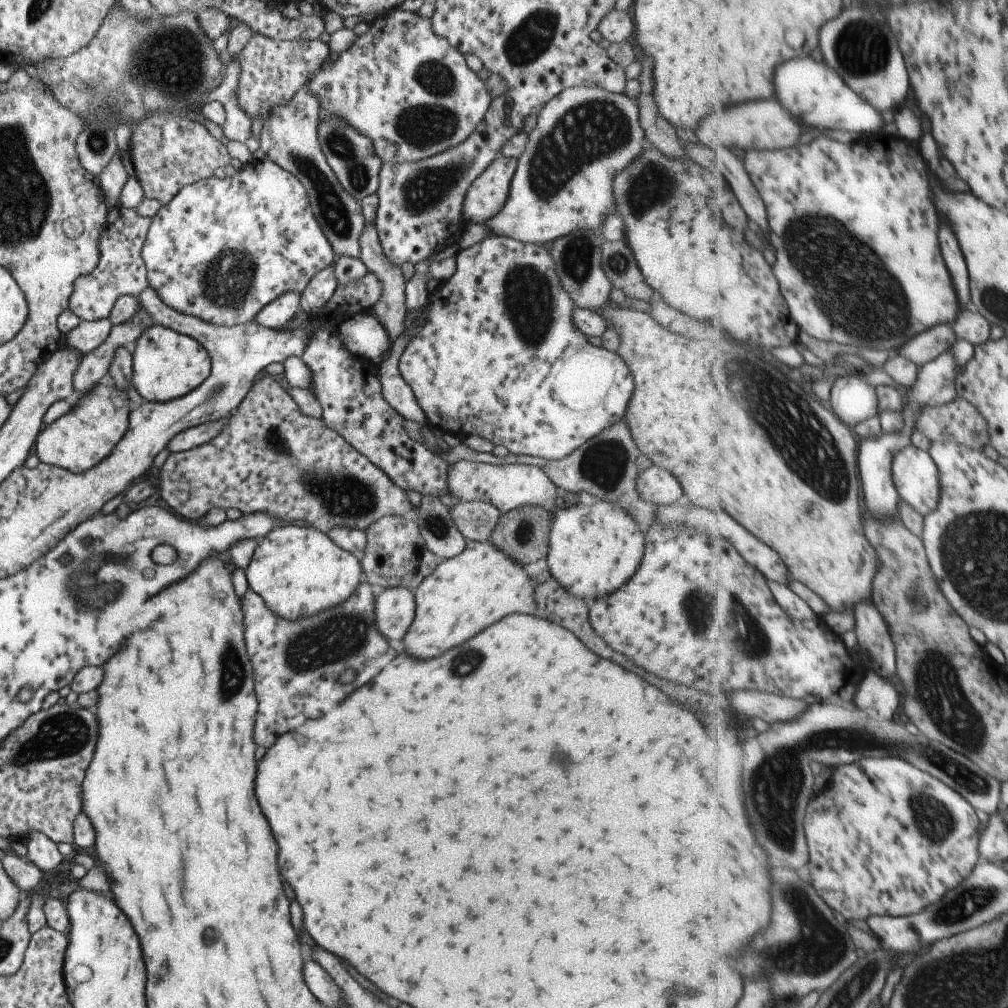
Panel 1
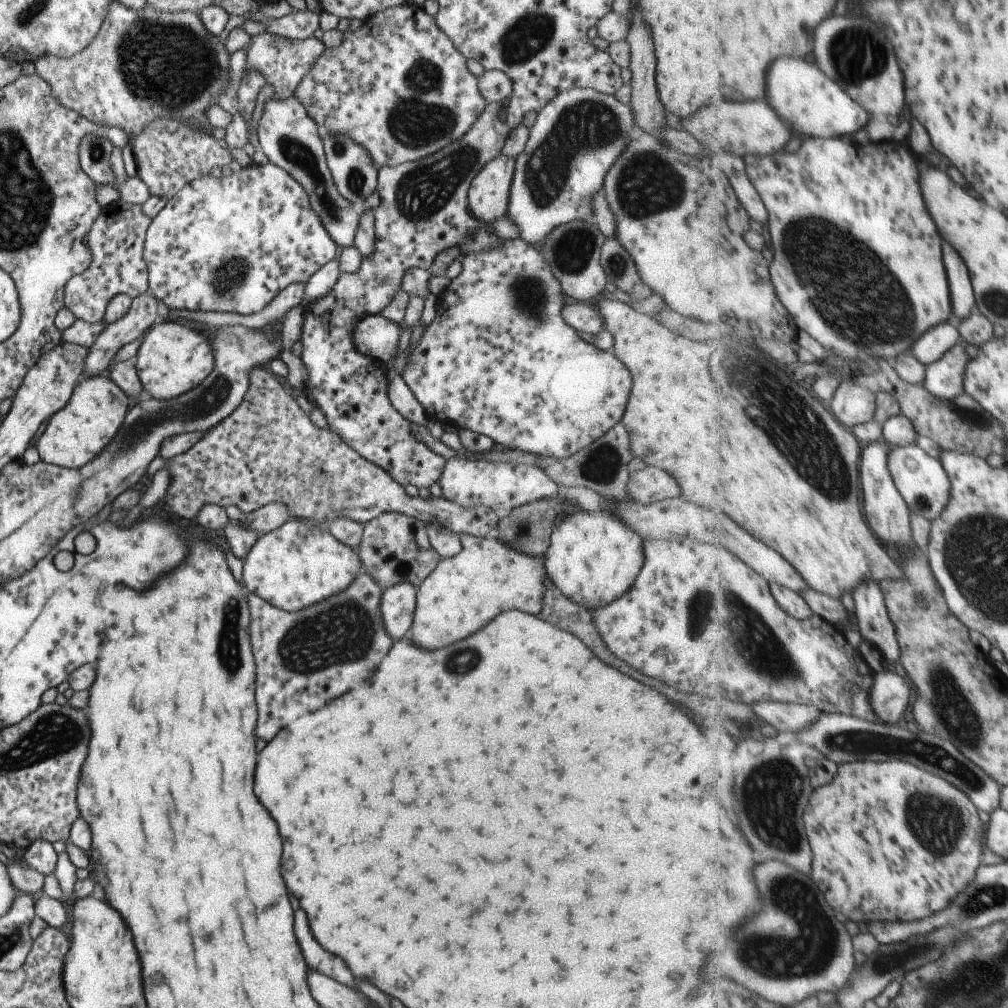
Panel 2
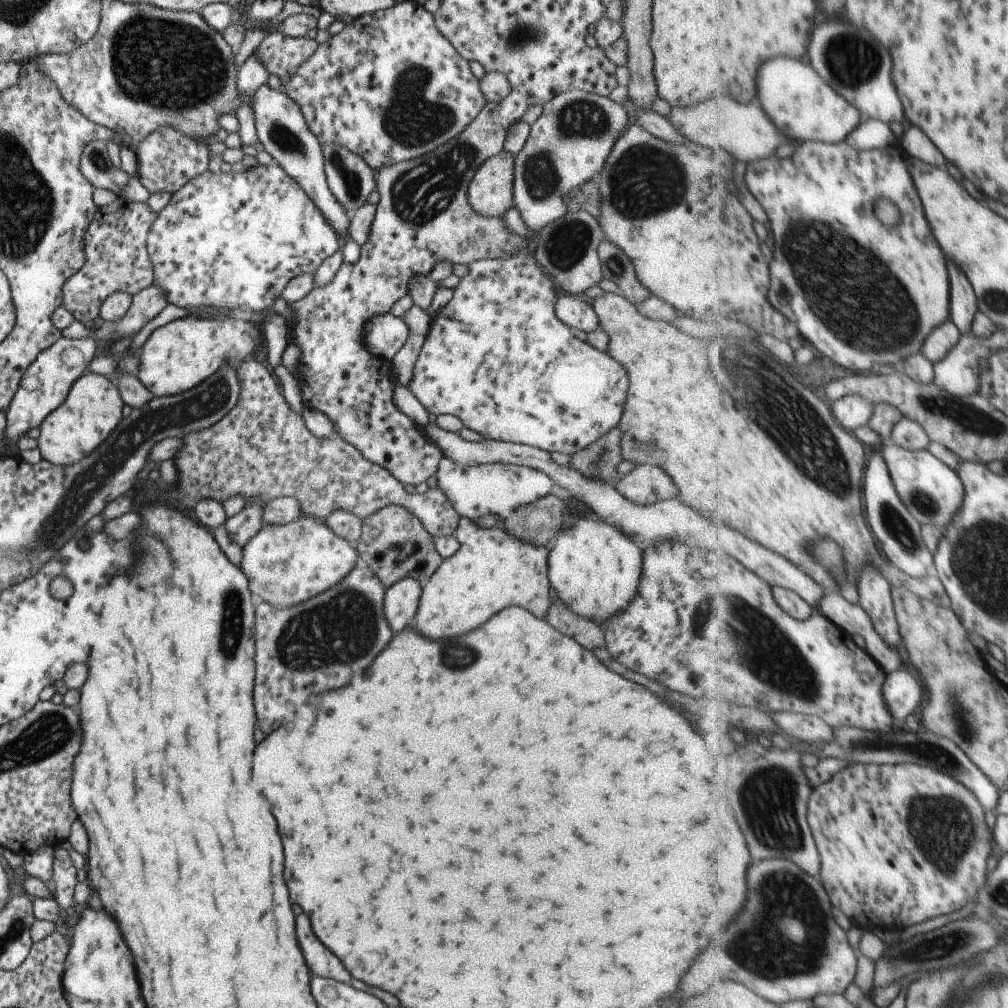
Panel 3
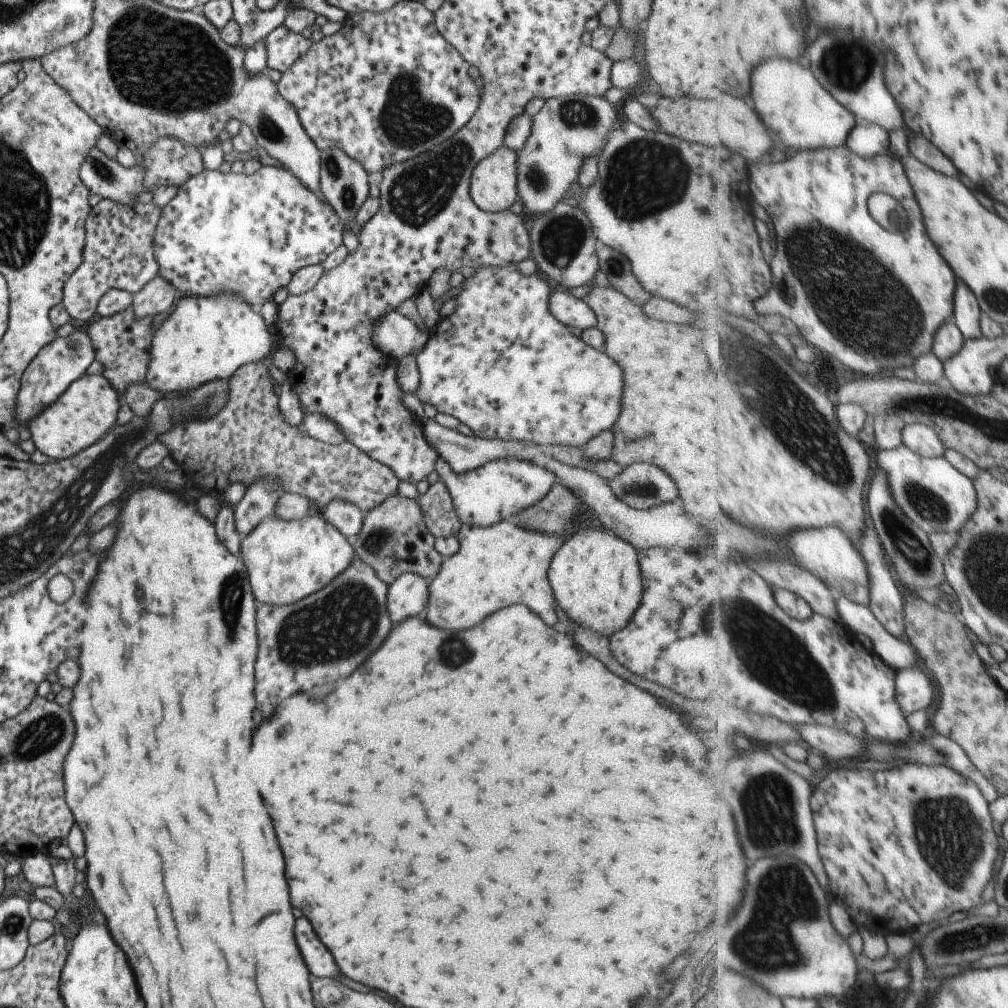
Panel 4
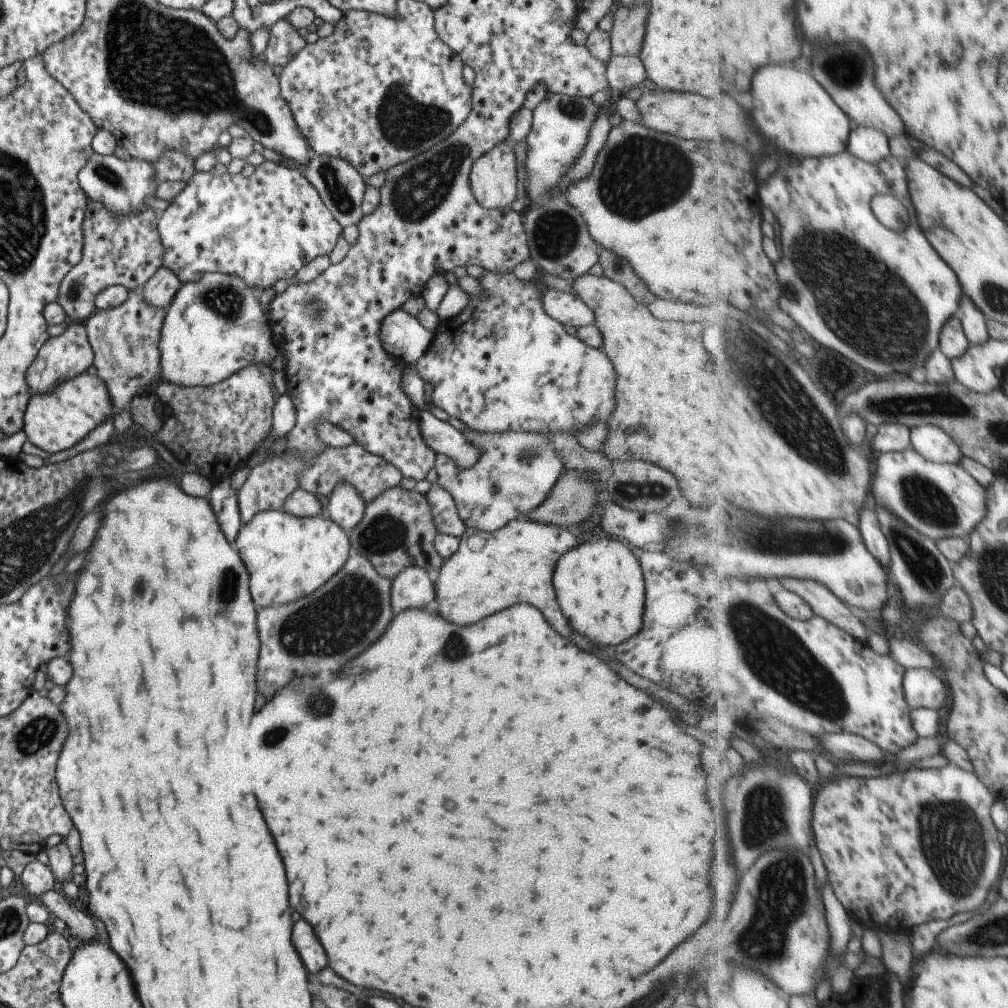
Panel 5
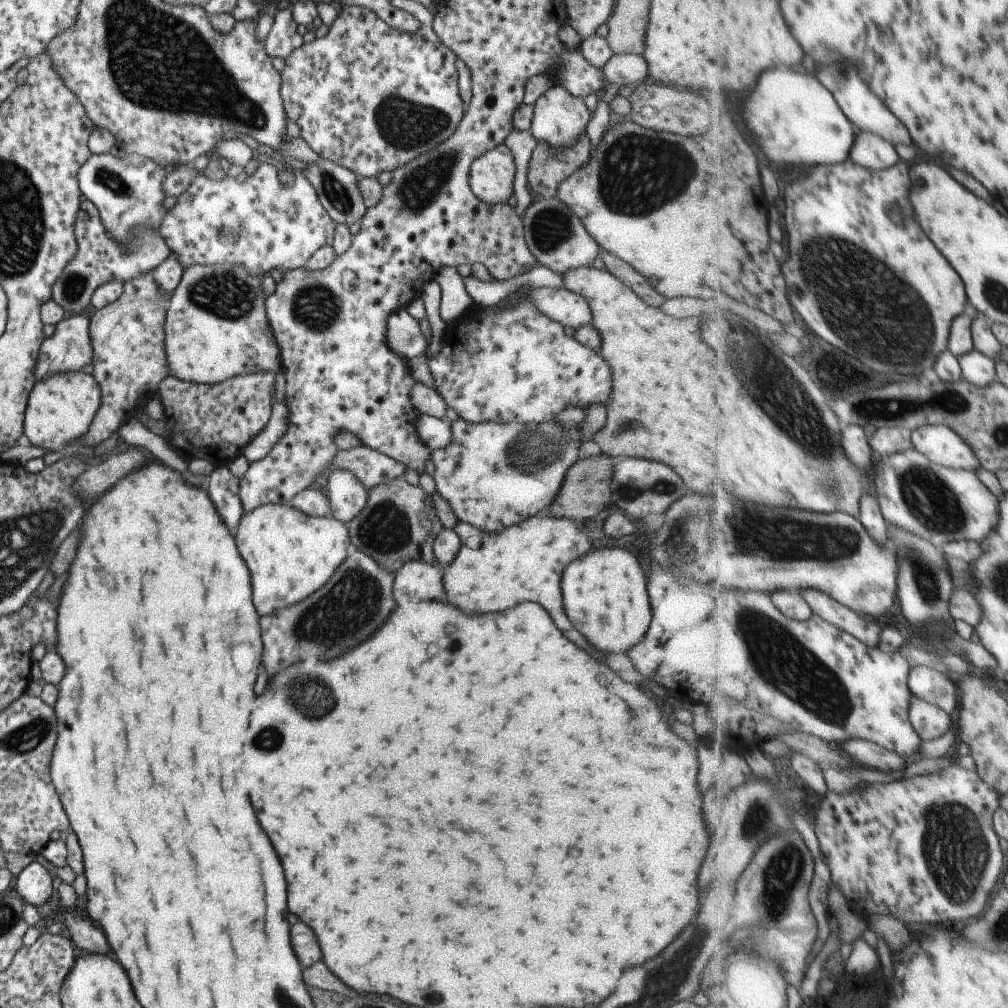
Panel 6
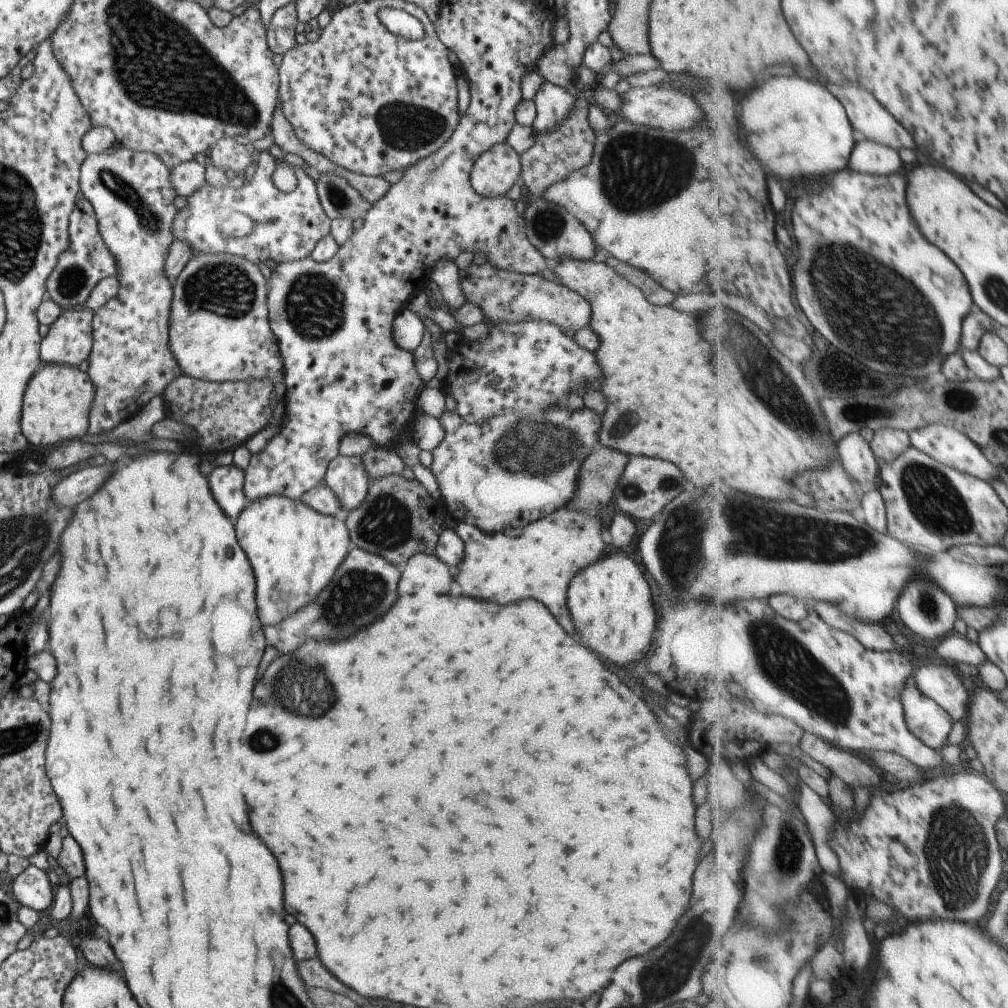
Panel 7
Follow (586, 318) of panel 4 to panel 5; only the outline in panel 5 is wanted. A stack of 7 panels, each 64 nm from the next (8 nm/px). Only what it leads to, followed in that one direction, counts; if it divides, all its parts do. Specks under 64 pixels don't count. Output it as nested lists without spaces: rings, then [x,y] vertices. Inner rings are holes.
[[[546,288],[541,303],[546,314],[564,326],[580,328],[595,324],[593,310],[575,293]]]

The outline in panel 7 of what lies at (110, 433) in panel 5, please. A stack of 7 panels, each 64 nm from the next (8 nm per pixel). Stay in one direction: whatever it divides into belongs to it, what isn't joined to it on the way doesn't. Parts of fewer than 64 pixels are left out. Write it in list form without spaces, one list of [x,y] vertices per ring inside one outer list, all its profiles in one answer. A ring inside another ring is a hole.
[[[116,145],[112,152],[102,151],[101,153],[89,154],[84,162],[81,164],[81,173],[79,178],[79,187],[82,194],[86,199],[90,201],[93,206],[97,227],[100,231],[100,236],[104,241],[104,244],[110,249],[110,252],[114,255],[115,266],[117,267],[117,276],[119,282],[119,289],[114,296],[110,297],[110,300],[103,304],[93,314],[92,323],[92,336],[93,347],[89,354],[87,376],[94,385],[94,398],[88,411],[88,428],[89,434],[102,434],[104,432],[111,432],[116,435],[120,427],[121,422],[127,421],[130,417],[133,417],[141,408],[144,408],[154,396],[161,396],[165,392],[165,388],[180,375],[183,374],[181,366],[178,361],[175,360],[174,354],[172,354],[171,346],[169,345],[169,320],[171,308],[173,305],[173,283],[167,277],[165,273],[165,262],[169,255],[169,248],[173,242],[173,226],[174,221],[179,211],[174,205],[174,197],[177,195],[174,187],[171,185],[171,169],[166,166],[166,163],[157,155],[146,151],[137,151],[122,148]]]

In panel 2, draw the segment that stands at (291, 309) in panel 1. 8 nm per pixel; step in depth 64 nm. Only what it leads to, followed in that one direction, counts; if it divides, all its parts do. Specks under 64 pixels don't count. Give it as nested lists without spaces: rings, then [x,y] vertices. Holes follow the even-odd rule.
[[[290,284],[285,290],[282,290],[275,298],[258,313],[251,315],[240,315],[232,312],[206,312],[206,311],[188,311],[169,309],[169,313],[165,317],[161,317],[161,320],[156,321],[158,323],[166,323],[167,321],[173,321],[178,318],[187,318],[196,322],[202,322],[211,324],[212,326],[245,326],[248,328],[264,328],[267,324],[272,322],[278,322],[278,320],[284,320],[285,314],[292,308],[301,304],[302,298],[304,298],[304,286],[305,284]]]

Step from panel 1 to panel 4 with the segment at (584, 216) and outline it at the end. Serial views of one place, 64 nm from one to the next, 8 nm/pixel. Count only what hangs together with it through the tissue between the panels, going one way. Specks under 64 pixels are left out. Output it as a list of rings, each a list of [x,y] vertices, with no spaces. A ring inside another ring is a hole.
[[[576,93],[566,97],[552,97],[545,102],[542,109],[533,116],[531,134],[517,155],[517,190],[523,202],[525,219],[549,213],[573,183],[578,182],[578,172],[582,166],[582,160],[590,154],[600,154],[616,118],[617,112],[612,105],[602,97],[594,95]]]

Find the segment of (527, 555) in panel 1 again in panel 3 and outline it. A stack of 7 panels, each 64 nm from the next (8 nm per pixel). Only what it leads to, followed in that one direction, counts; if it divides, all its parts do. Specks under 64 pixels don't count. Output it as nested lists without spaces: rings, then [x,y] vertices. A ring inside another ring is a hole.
[[[546,496],[532,504],[522,505],[510,513],[508,519],[503,519],[501,522],[504,524],[504,529],[516,538],[530,541],[535,545],[551,544],[557,538],[558,532],[562,530],[562,516],[570,500],[571,498],[563,500],[556,496]]]

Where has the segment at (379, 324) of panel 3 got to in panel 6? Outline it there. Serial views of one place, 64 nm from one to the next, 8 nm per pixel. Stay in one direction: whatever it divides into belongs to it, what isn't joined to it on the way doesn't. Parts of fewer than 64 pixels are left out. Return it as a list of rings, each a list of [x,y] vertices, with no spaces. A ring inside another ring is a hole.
[[[406,308],[389,316],[386,338],[388,346],[406,360],[420,356],[426,349],[426,338],[420,331],[420,323]]]

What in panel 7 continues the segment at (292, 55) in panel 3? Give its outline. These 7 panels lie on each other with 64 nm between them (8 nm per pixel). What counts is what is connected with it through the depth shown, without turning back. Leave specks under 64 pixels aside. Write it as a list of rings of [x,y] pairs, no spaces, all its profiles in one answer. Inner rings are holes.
[[[285,3],[271,14],[266,38],[274,54],[283,55],[297,44],[294,38],[297,22],[295,3]]]

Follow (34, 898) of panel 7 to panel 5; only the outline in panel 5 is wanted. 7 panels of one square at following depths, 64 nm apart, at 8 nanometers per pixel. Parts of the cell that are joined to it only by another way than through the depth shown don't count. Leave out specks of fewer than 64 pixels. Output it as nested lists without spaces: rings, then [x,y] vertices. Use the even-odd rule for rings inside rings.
[[[42,856],[29,862],[20,875],[24,890],[32,896],[41,897],[45,892],[58,888],[58,880]]]

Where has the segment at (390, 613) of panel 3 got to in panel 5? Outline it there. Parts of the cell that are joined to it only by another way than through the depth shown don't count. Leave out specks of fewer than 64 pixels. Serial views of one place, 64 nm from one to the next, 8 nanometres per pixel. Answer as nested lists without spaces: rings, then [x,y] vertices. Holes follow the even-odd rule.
[[[418,565],[407,566],[391,582],[391,605],[396,613],[406,609],[433,606],[437,598],[434,577]]]

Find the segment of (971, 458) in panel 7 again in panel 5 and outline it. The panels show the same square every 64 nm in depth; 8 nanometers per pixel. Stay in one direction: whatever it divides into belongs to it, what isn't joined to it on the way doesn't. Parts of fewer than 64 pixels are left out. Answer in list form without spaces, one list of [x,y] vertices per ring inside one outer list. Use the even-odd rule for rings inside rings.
[[[922,425],[912,430],[914,448],[931,461],[961,465],[965,460],[962,445],[941,426]]]

